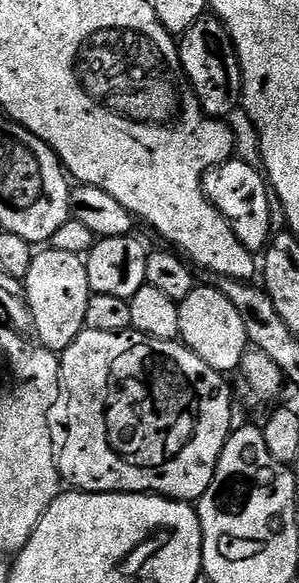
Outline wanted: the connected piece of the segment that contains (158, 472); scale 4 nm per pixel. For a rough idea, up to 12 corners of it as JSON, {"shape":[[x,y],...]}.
{"shape":[[180,340],[60,354],[82,493],[196,502],[233,393]]}

